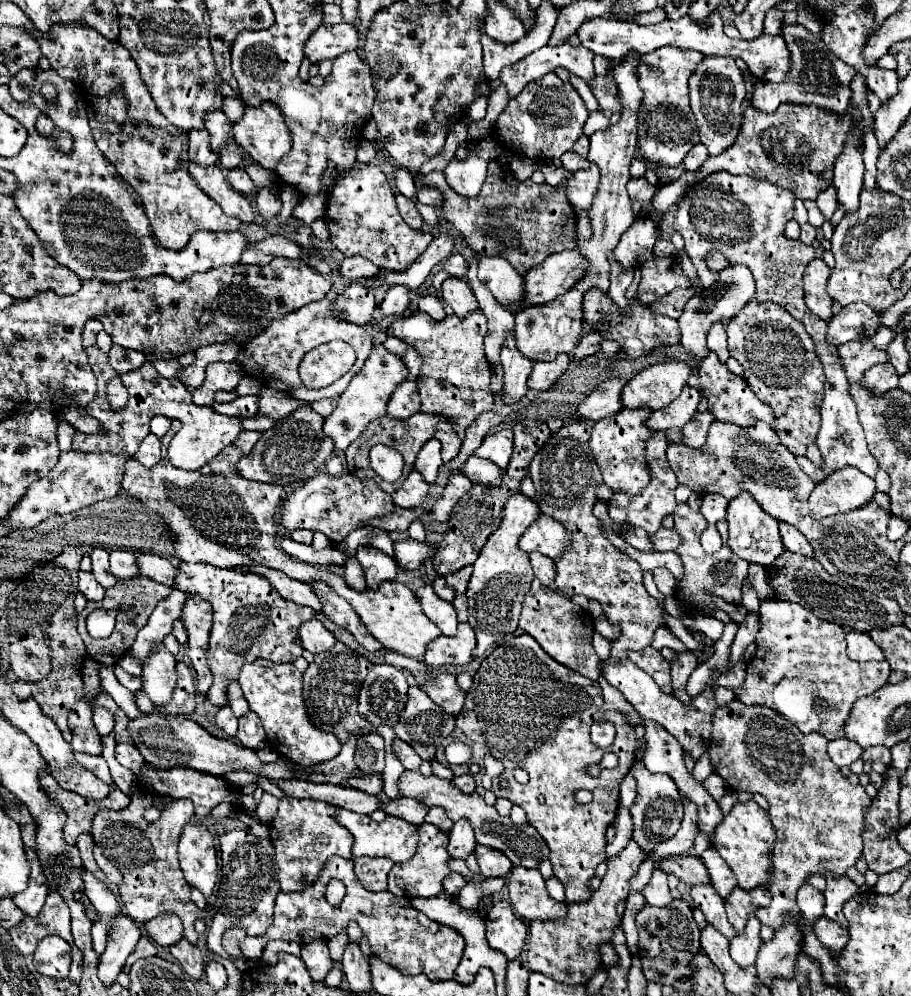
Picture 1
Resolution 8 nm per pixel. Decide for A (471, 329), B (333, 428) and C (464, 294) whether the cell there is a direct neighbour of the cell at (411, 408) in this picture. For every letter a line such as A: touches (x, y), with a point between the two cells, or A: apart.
A: touches (419, 395)
B: touches (392, 393)
C: apart

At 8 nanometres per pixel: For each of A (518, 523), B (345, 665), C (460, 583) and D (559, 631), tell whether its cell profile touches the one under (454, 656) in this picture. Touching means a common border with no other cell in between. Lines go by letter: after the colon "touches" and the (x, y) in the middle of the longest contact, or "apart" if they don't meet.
A: touches (475, 637)
B: apart
C: apart
D: apart

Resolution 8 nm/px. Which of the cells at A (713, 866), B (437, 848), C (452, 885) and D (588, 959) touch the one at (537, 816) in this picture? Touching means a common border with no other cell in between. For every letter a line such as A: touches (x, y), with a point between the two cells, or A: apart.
A: apart
B: apart
C: apart
D: touches (582, 901)

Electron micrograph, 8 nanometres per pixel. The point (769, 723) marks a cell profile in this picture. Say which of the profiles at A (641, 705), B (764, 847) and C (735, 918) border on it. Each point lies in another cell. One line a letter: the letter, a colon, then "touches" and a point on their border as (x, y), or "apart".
A: touches (711, 728)
B: touches (772, 847)
C: touches (769, 902)

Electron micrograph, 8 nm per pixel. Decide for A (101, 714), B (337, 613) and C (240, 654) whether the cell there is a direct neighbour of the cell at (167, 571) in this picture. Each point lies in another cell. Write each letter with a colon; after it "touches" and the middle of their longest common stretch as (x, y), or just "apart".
A: apart
B: apart
C: touches (174, 577)

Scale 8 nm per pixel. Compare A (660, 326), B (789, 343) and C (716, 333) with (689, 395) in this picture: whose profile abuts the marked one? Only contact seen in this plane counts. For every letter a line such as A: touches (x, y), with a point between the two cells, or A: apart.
A: apart
B: apart
C: apart

